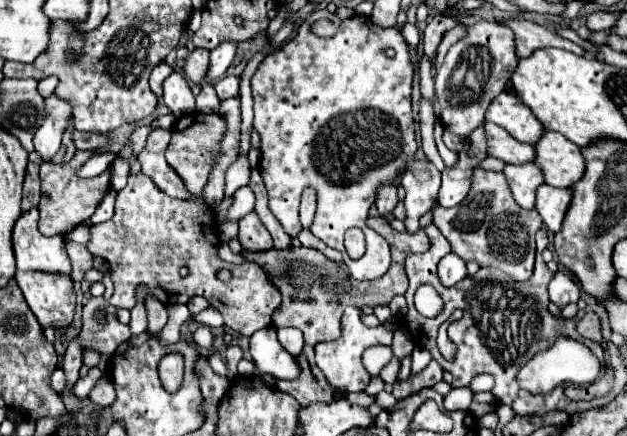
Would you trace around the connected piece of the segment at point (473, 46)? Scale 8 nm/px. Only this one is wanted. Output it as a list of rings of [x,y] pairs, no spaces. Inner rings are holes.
[[[478,21],[468,27],[464,39],[456,41],[438,69],[436,75],[436,95],[440,99],[440,111],[444,127],[460,137],[468,137],[482,121],[492,99],[508,89],[510,77],[518,65],[518,55],[514,49],[514,33],[502,21]],[[474,73],[474,79],[470,77]],[[468,75],[468,81],[464,81]]]

